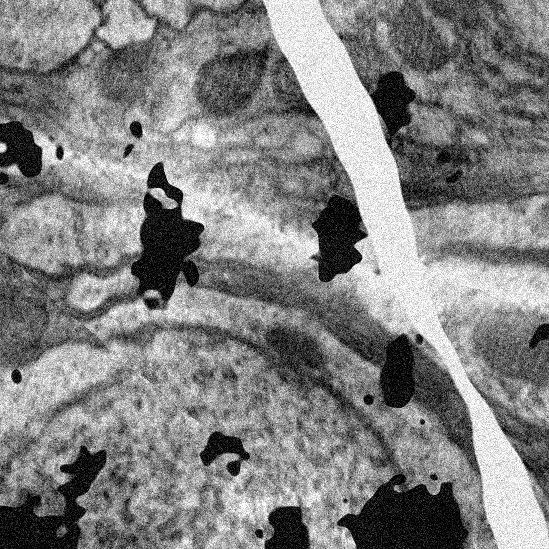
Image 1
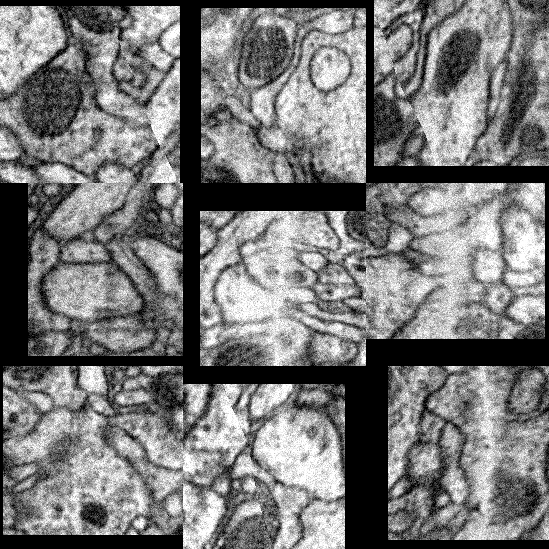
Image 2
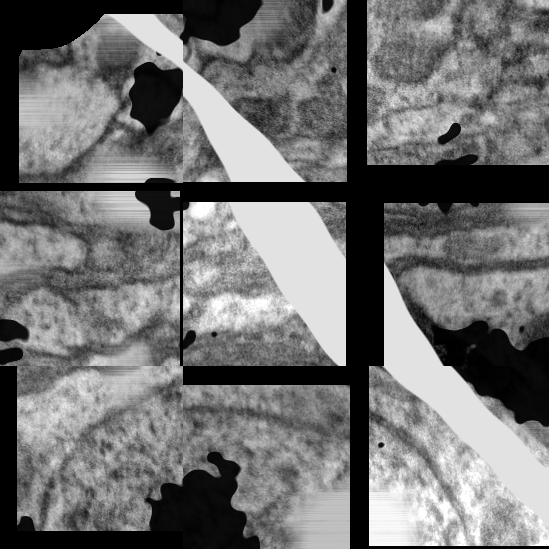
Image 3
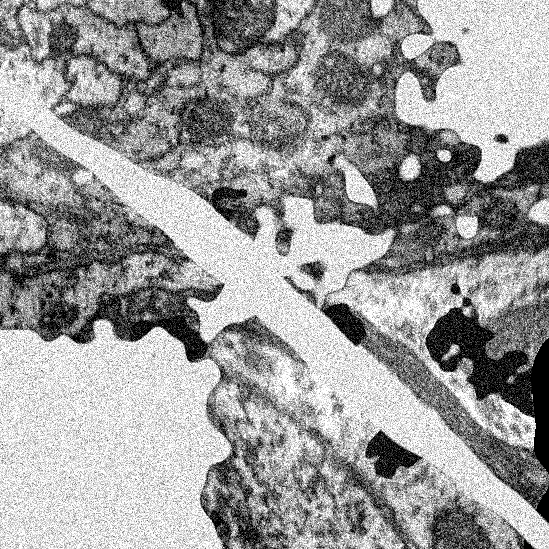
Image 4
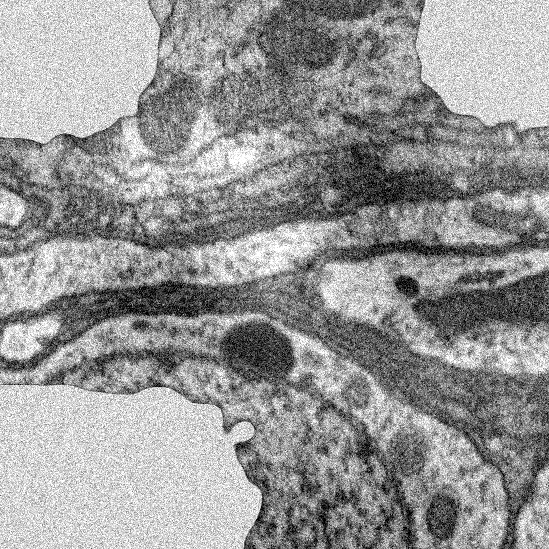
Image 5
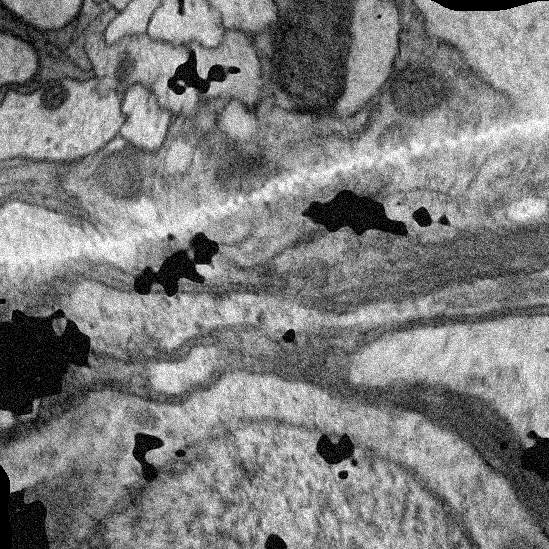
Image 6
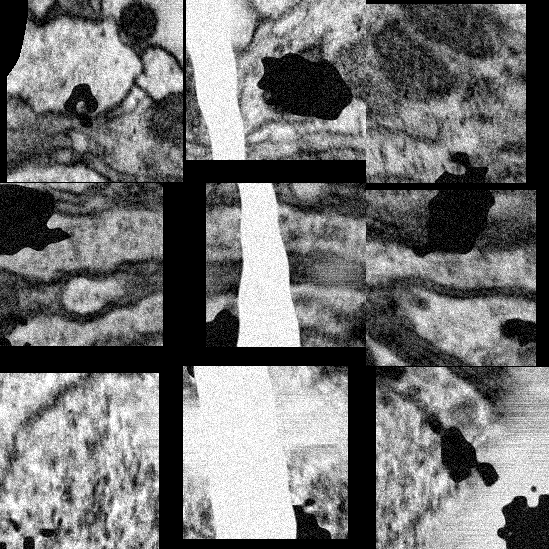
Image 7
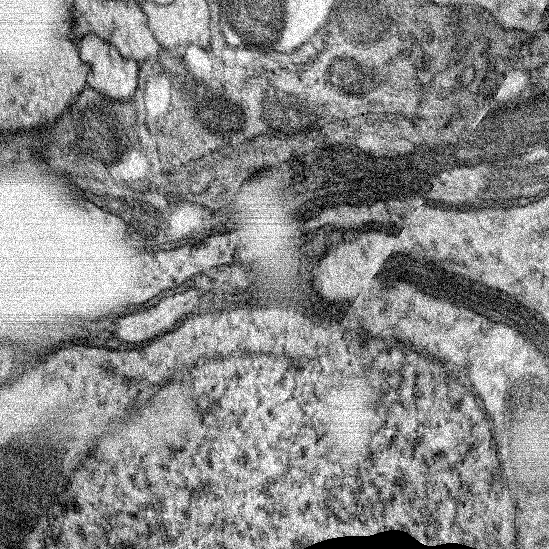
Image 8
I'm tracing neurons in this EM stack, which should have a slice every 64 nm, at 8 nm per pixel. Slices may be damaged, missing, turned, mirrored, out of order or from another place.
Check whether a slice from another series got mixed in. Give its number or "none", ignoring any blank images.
2

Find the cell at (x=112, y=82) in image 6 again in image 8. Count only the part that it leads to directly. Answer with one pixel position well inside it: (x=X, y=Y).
(x=122, y=23)

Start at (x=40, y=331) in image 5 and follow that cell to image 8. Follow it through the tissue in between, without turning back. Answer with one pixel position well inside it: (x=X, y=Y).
(x=147, y=325)

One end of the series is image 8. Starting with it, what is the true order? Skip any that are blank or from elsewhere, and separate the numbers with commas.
8, 6, 4, 3, 1, 7, 5

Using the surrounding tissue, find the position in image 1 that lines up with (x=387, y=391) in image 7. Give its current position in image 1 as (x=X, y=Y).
(x=302, y=376)

